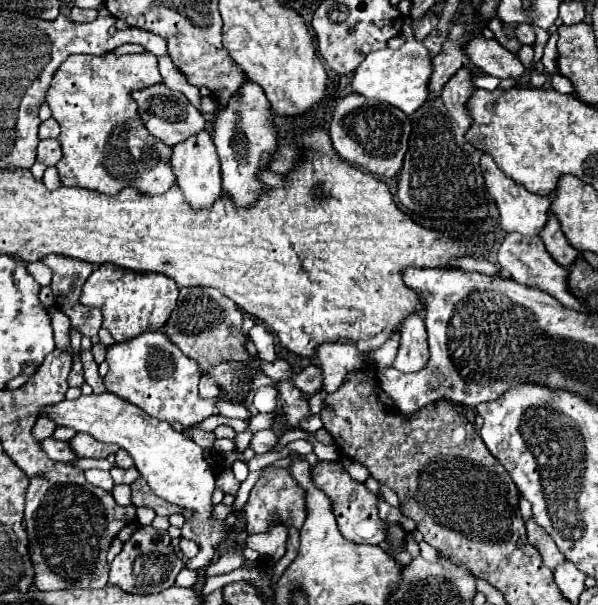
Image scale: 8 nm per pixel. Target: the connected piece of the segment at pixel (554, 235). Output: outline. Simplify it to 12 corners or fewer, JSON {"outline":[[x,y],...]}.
{"outline":[[556,216],[538,234],[550,256],[564,268],[576,258]]}

